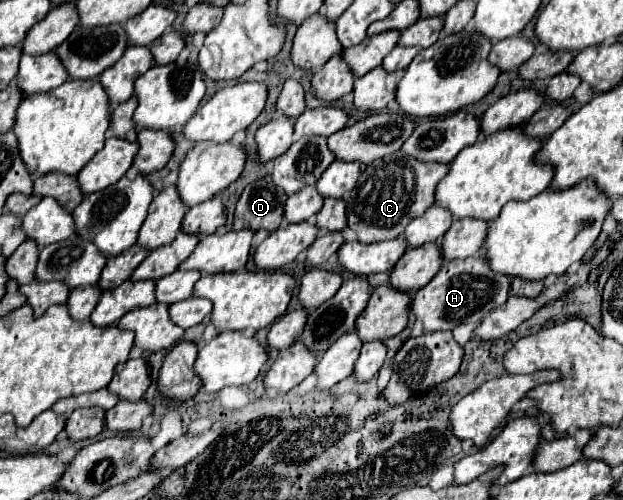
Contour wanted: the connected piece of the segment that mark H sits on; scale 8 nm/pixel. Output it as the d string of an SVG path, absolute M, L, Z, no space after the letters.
M482 257L454 259L442 265L440 273L410 303L410 319L422 323L422 331L452 331L460 323L480 323L492 309L504 305L510 297L510 279L494 273Z

